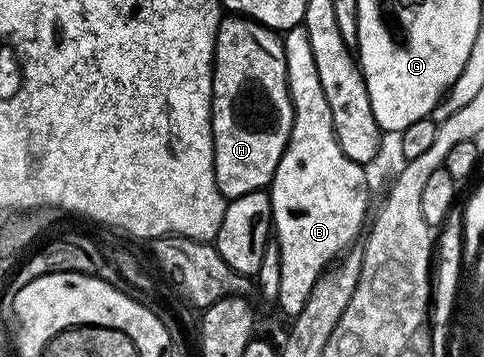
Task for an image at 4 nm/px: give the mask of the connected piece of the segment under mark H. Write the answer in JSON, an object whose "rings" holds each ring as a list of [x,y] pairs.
{"rings":[[[223,17],[216,32],[212,77],[210,131],[214,133],[214,175],[220,192],[229,200],[269,187],[274,179],[276,164],[280,164],[280,156],[284,156],[284,148],[290,139],[294,109],[288,92],[282,38],[248,17]]]}

